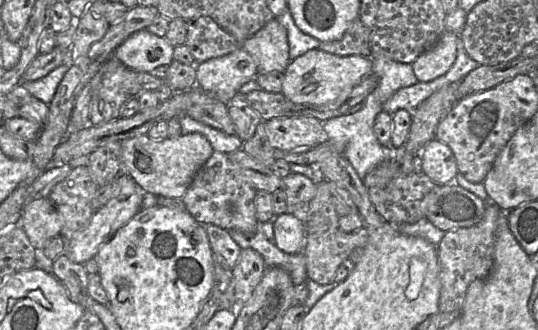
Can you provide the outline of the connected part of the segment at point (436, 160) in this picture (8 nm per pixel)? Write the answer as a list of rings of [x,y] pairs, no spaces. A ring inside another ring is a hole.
[[[434,138],[428,142],[418,155],[422,159],[422,170],[436,184],[455,182],[458,167],[451,148]]]

